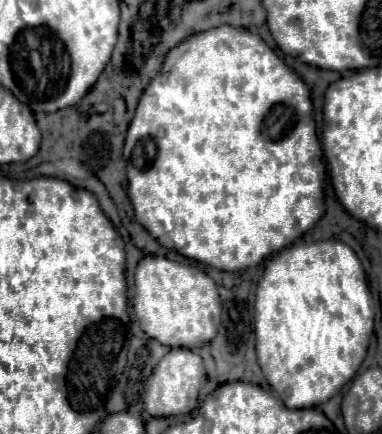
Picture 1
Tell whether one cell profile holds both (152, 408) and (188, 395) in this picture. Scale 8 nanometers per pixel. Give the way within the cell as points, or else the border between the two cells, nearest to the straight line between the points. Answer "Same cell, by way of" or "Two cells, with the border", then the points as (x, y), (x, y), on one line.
Same cell, by way of (183, 402)

